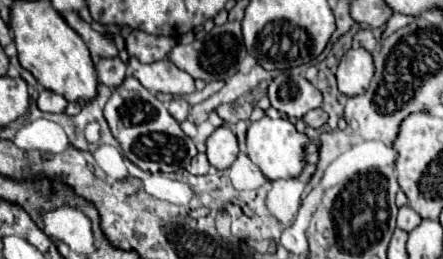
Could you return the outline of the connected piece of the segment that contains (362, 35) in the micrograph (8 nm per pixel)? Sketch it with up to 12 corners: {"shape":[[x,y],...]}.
{"shape":[[359,30],[353,36],[353,48],[373,52],[377,48],[371,30]]}

